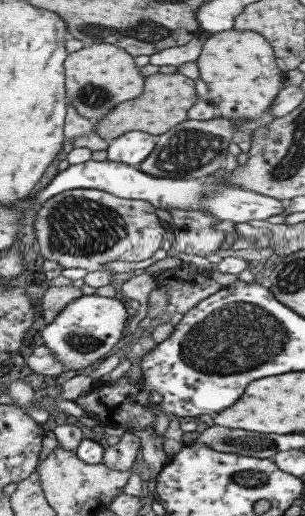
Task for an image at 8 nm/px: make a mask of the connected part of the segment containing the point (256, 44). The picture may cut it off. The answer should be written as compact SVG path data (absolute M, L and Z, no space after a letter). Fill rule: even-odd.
M232 28L227 31L209 34L208 38L203 42L201 53L197 58L199 75L208 87L208 100L215 107L216 116L232 122L245 123L236 127L236 131L246 134L251 130L252 136L256 136L256 132L262 127L268 127L276 117L272 115L272 104L280 89L286 86L285 73L278 66L273 53L272 45L259 32L254 31L237 31Z

